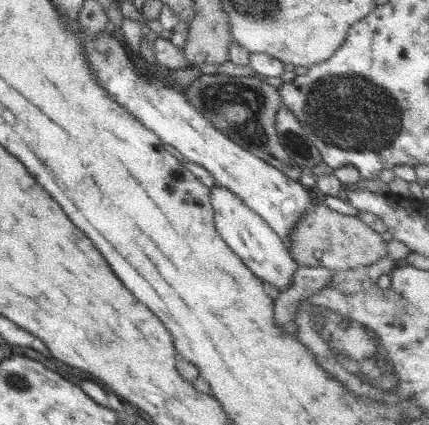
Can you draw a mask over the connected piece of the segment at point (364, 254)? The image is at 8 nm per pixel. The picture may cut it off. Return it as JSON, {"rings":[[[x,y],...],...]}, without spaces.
{"rings":[[[315,201],[294,226],[294,231],[289,235],[289,245],[286,247],[299,266],[324,266],[337,271],[371,266],[387,257],[385,241],[378,232],[356,216],[335,212]]]}

